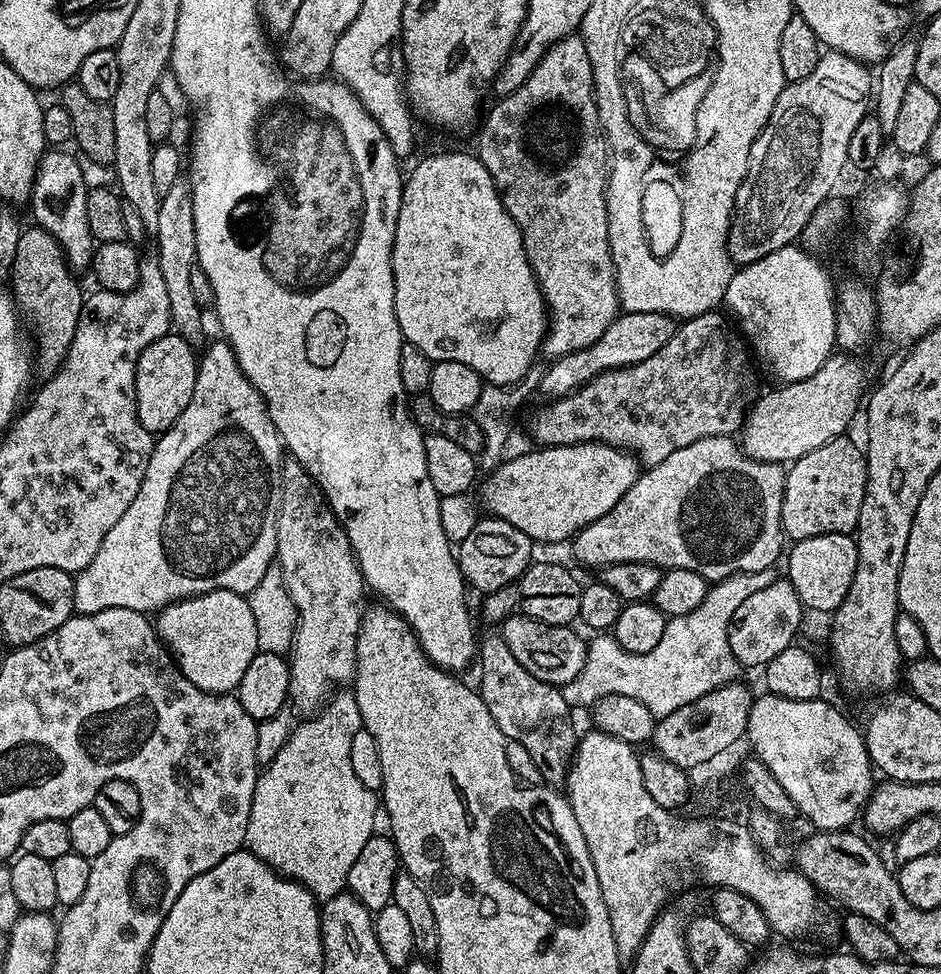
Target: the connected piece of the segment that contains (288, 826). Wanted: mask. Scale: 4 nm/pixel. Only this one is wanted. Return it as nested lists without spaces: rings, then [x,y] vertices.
[[[340,690],[333,695],[332,699],[320,709],[319,712],[309,715],[307,718],[293,727],[292,733],[288,736],[286,746],[278,750],[278,754],[267,766],[257,775],[256,785],[254,786],[254,798],[250,806],[250,822],[246,826],[246,838],[244,839],[247,851],[252,852],[262,862],[266,862],[275,872],[285,876],[287,880],[298,882],[310,894],[316,897],[317,901],[323,902],[334,898],[338,893],[345,891],[350,866],[354,866],[354,858],[358,858],[358,853],[362,851],[362,846],[366,846],[368,839],[377,831],[376,812],[378,816],[378,796],[371,792],[362,782],[358,782],[354,769],[350,766],[350,742],[354,739],[354,734],[362,730],[362,714],[358,710],[356,693],[352,690]]]

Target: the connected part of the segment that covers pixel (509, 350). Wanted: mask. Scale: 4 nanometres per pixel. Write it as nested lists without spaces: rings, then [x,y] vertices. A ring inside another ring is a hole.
[[[440,152],[437,156],[428,156],[420,160],[412,168],[412,173],[407,173],[403,181],[404,189],[400,199],[398,210],[398,222],[394,230],[394,246],[392,247],[392,273],[394,274],[394,310],[398,318],[400,332],[407,343],[418,346],[422,354],[426,354],[433,362],[437,360],[449,360],[450,362],[462,362],[470,366],[480,379],[489,384],[516,384],[524,376],[533,371],[532,363],[542,352],[544,337],[548,335],[548,322],[550,313],[544,296],[536,284],[536,275],[532,273],[532,267],[528,265],[528,255],[524,250],[524,239],[520,228],[500,201],[500,191],[496,189],[494,178],[490,178],[490,172],[486,166],[482,166],[479,156],[468,152]]]

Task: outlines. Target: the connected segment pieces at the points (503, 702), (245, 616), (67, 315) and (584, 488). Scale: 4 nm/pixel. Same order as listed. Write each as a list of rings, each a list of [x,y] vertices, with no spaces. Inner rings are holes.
[[[494,630],[488,632],[479,639],[477,645],[481,674],[479,694],[505,739],[510,742],[514,740],[524,748],[547,783],[559,785],[558,782],[563,783],[567,777],[568,765],[571,764],[579,740],[570,716],[572,709],[557,685],[542,682],[523,669],[503,636]]]
[[[214,590],[201,596],[191,596],[189,600],[175,600],[160,609],[154,620],[154,627],[165,648],[172,653],[180,673],[190,678],[190,682],[194,682],[194,686],[204,692],[235,693],[242,682],[242,674],[246,674],[246,666],[250,666],[250,658],[254,658],[260,651],[258,626],[254,626],[254,614],[250,614],[248,601],[241,593],[230,590]]]
[[[25,227],[18,238],[18,250],[15,251],[10,275],[10,291],[27,327],[29,324],[36,331],[34,360],[39,371],[41,368],[45,374],[52,374],[63,363],[64,356],[70,350],[70,342],[74,342],[86,296],[83,291],[80,293],[77,273],[68,267],[64,247],[45,228],[31,227]]]
[[[553,444],[551,446],[540,446],[535,449],[537,452],[524,452],[521,454],[521,456],[516,456],[511,460],[511,458],[505,459],[503,463],[497,465],[495,469],[493,469],[487,478],[489,478],[486,482],[486,484],[482,485],[481,483],[479,485],[480,488],[480,498],[478,496],[479,503],[482,505],[484,503],[484,508],[489,517],[495,518],[497,520],[505,520],[506,522],[510,522],[510,526],[514,526],[518,530],[522,530],[522,534],[526,534],[528,537],[532,539],[534,542],[539,542],[540,540],[544,544],[556,544],[559,542],[559,540],[565,540],[565,542],[571,541],[573,537],[575,537],[576,533],[583,530],[586,526],[590,526],[590,522],[594,522],[598,518],[602,518],[602,514],[606,514],[606,510],[614,510],[614,506],[618,502],[618,498],[622,498],[622,494],[626,494],[626,490],[630,490],[630,486],[634,486],[634,482],[636,481],[637,476],[640,475],[642,468],[641,465],[638,463],[637,457],[633,455],[633,453],[626,452],[622,448],[612,448],[609,444]]]

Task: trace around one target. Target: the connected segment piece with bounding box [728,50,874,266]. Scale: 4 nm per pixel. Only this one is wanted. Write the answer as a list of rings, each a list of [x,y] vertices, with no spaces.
[[[828,50],[821,55],[818,66],[814,66],[807,78],[785,83],[766,126],[758,134],[754,146],[750,146],[748,172],[736,195],[732,225],[728,231],[728,255],[732,257],[733,265],[758,262],[758,258],[766,258],[774,254],[774,250],[796,244],[803,237],[806,222],[810,222],[814,210],[835,193],[832,191],[840,175],[844,168],[849,167],[850,137],[854,135],[858,122],[870,112],[874,76],[868,72],[871,72],[869,65],[862,61]]]

